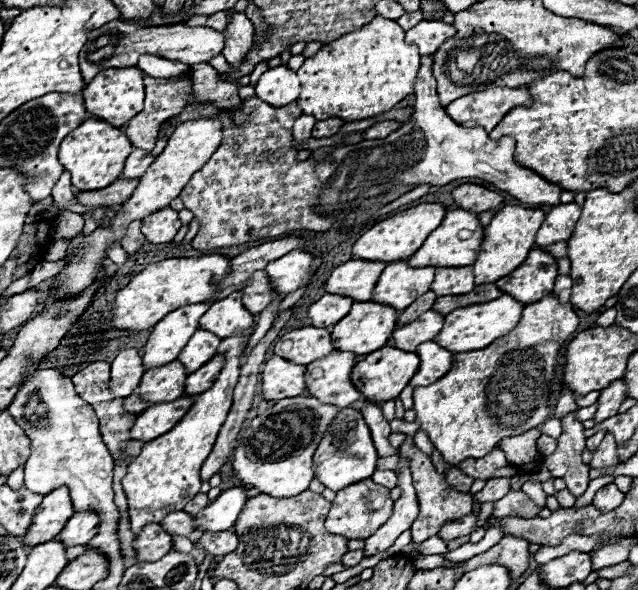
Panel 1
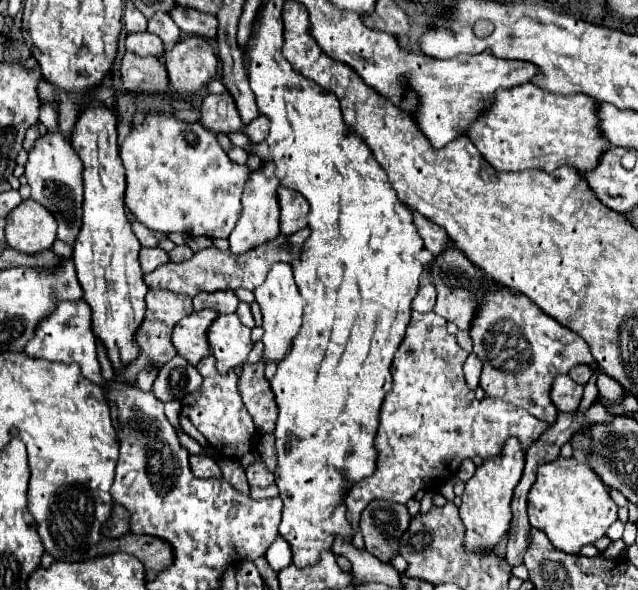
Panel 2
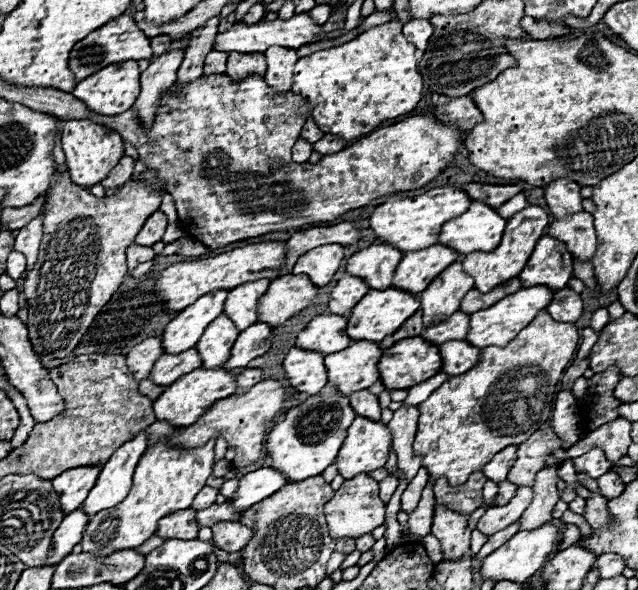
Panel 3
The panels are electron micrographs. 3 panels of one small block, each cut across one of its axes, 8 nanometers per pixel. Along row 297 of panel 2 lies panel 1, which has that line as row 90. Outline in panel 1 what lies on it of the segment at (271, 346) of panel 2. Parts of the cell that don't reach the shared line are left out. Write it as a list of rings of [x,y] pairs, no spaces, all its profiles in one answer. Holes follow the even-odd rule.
[[[288,66],[268,68],[256,82],[256,96],[260,96],[270,106],[286,106],[294,102],[300,90],[298,76]]]

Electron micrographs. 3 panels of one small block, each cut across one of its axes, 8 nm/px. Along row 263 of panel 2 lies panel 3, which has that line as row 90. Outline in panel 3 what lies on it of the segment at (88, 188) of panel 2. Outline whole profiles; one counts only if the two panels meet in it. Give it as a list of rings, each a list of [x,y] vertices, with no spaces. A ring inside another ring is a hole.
[[[120,62],[78,82],[74,96],[102,116],[118,116],[132,108],[140,90],[140,70],[136,62]]]

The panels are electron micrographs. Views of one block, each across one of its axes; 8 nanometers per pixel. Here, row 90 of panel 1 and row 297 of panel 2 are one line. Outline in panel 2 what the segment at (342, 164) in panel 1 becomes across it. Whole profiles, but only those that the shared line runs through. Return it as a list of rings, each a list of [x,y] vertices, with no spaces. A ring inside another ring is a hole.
[[[426,284],[426,286],[418,288],[412,308],[418,312],[430,312],[434,308],[434,302],[436,302],[436,288],[434,288],[434,284]]]

